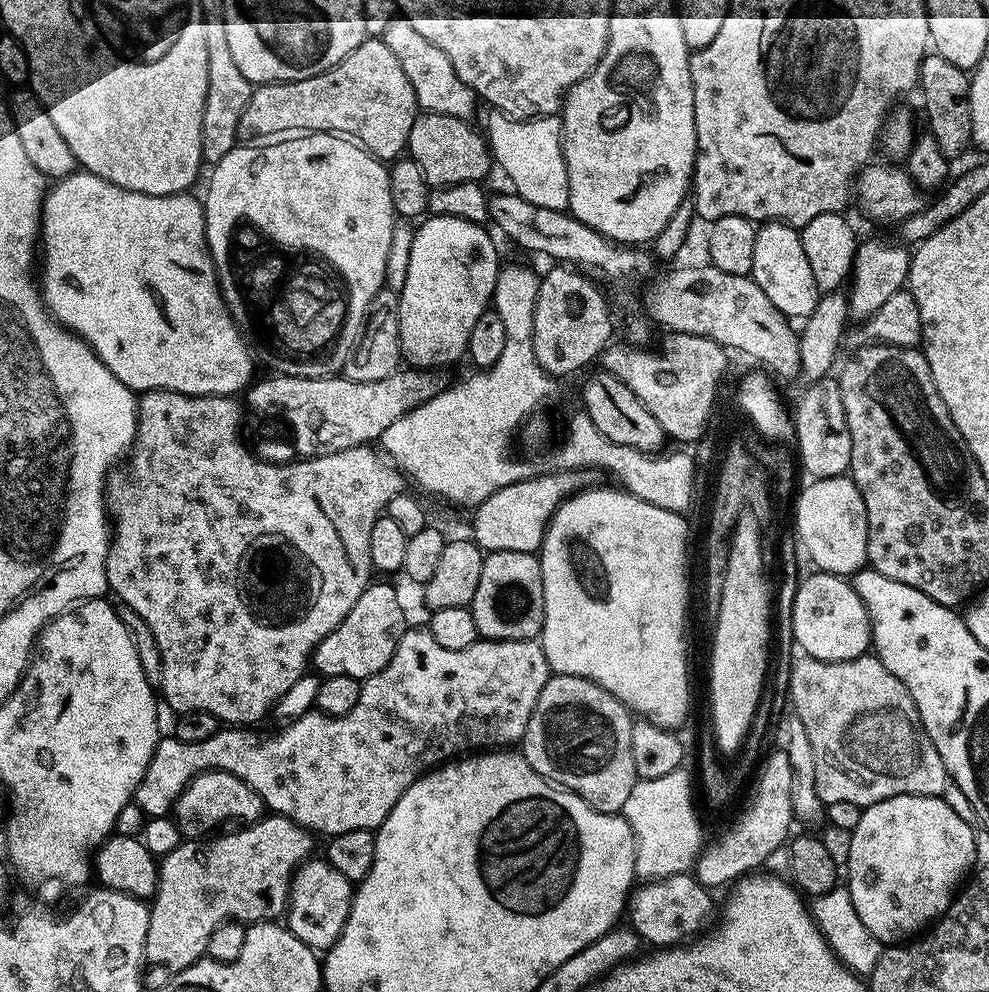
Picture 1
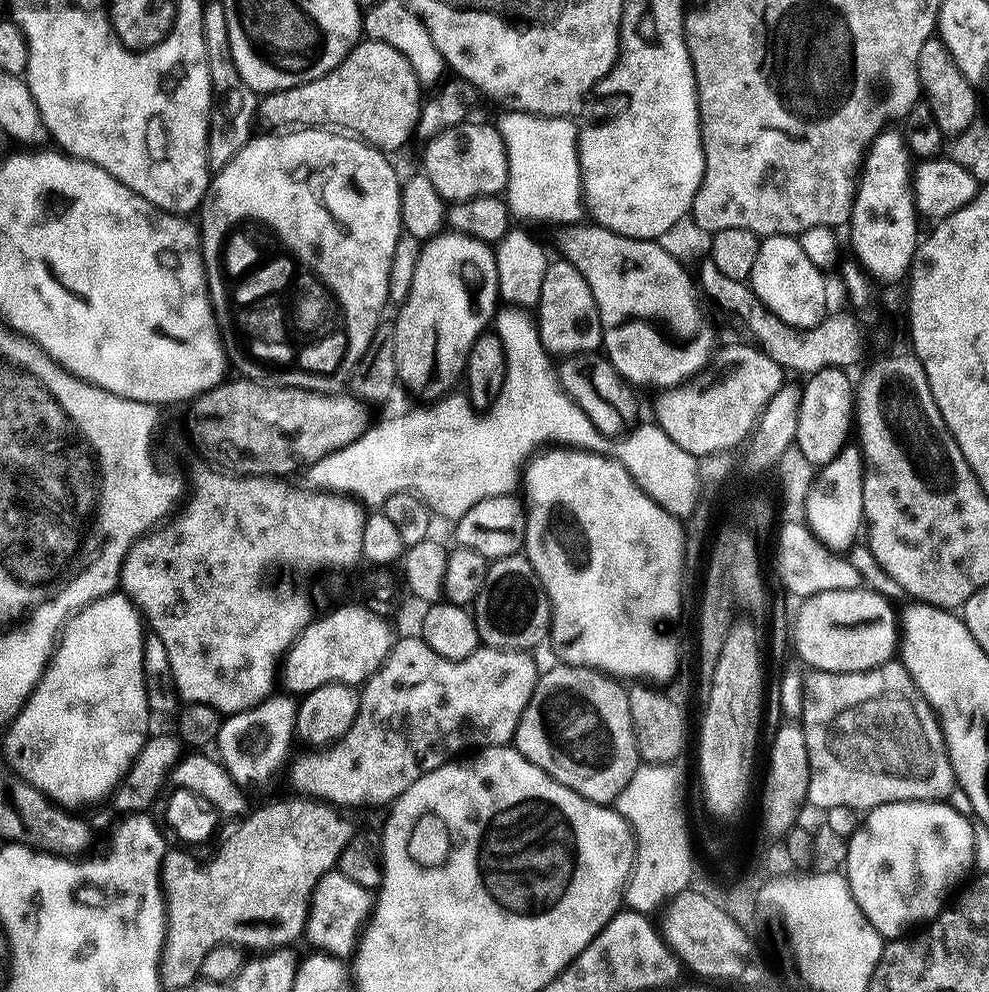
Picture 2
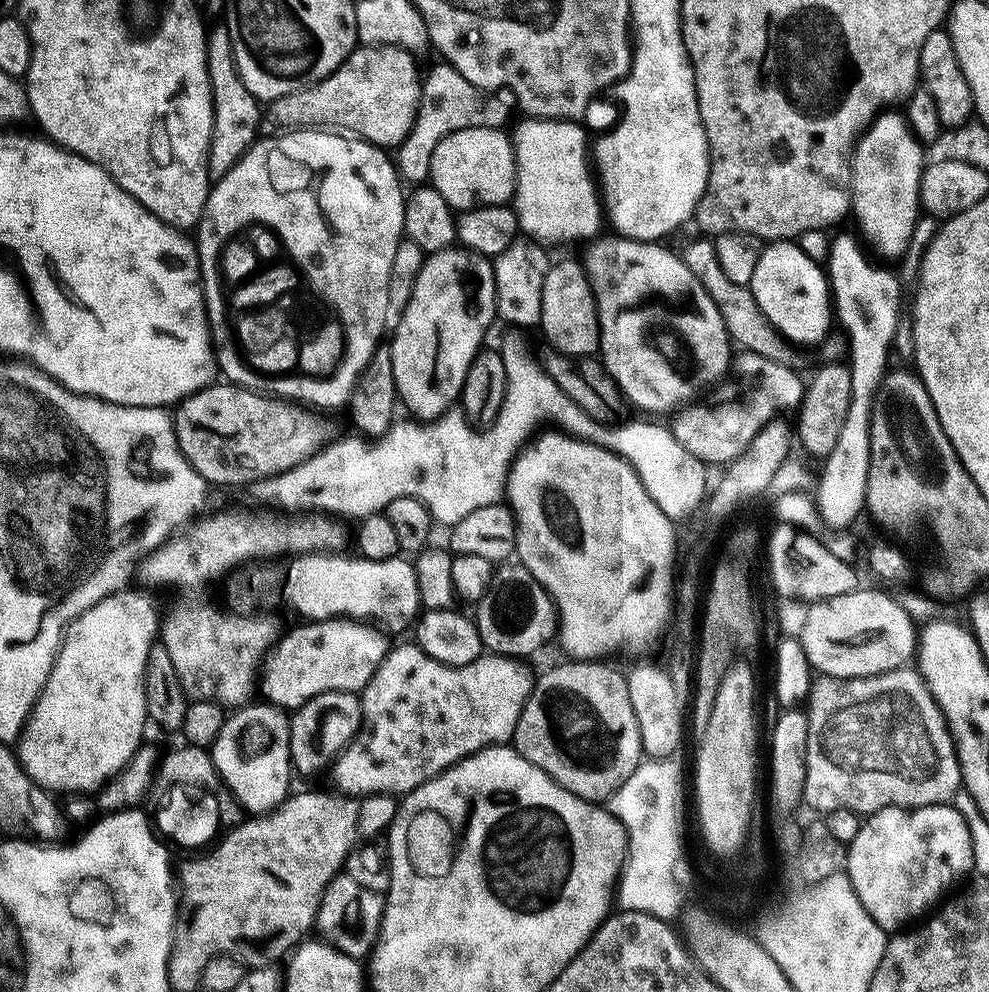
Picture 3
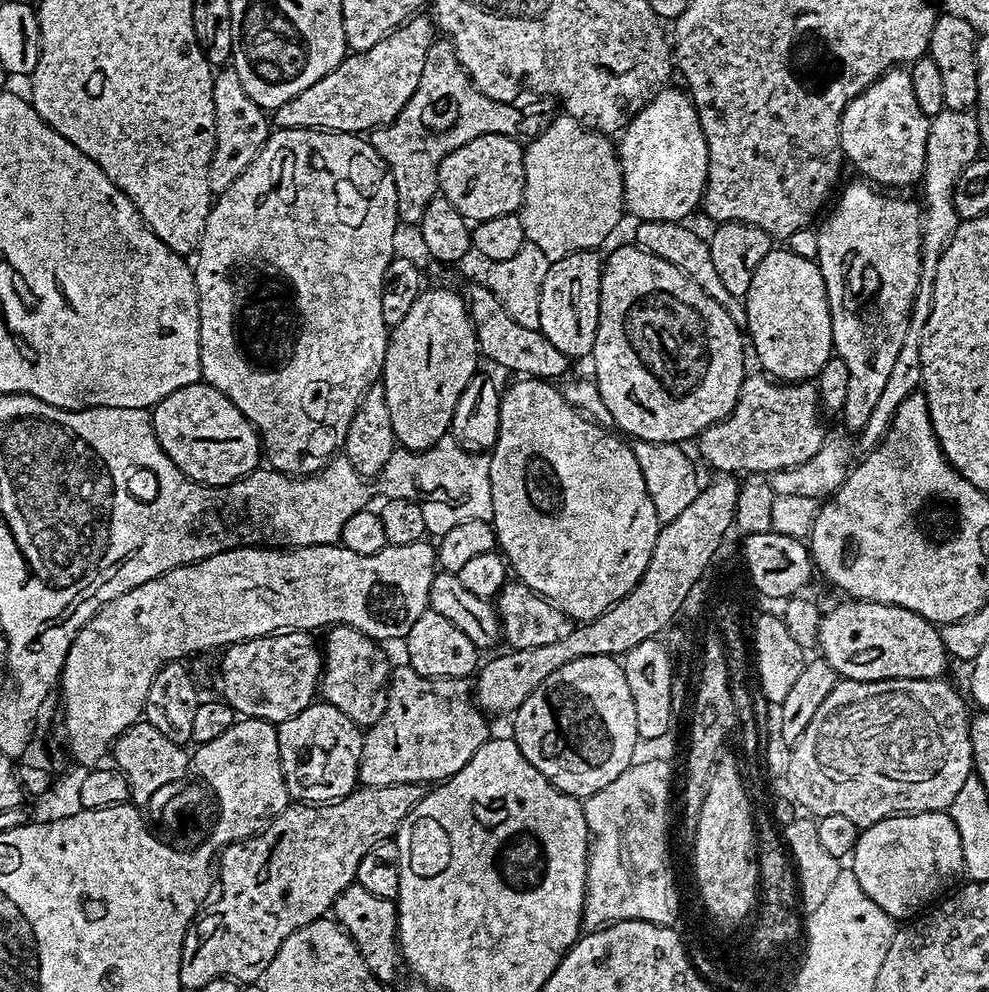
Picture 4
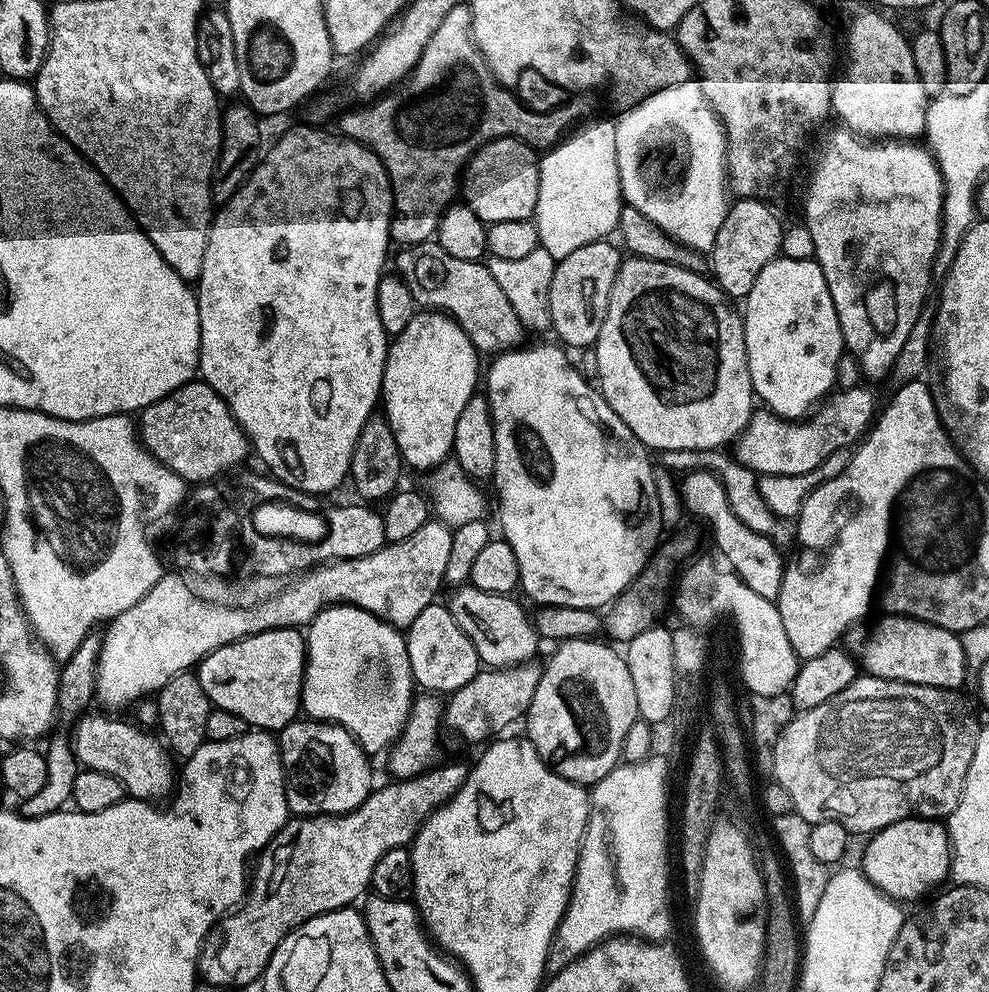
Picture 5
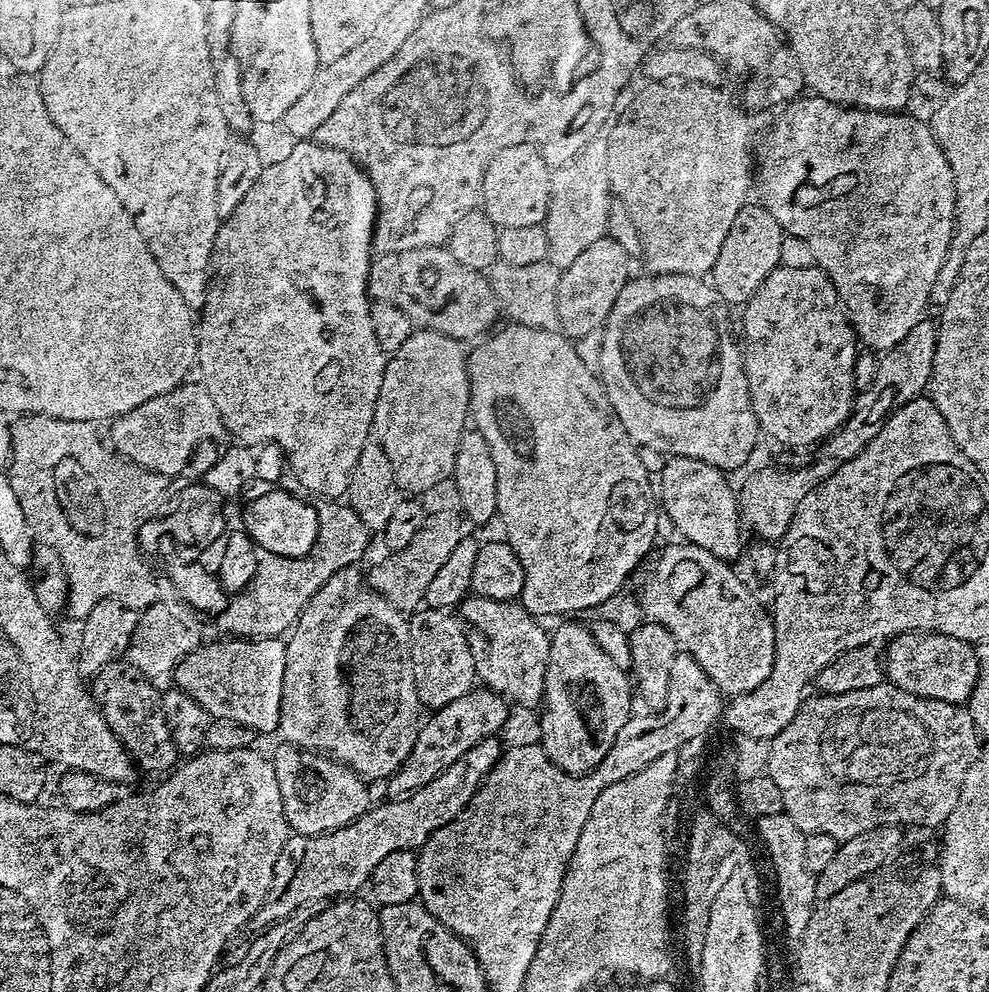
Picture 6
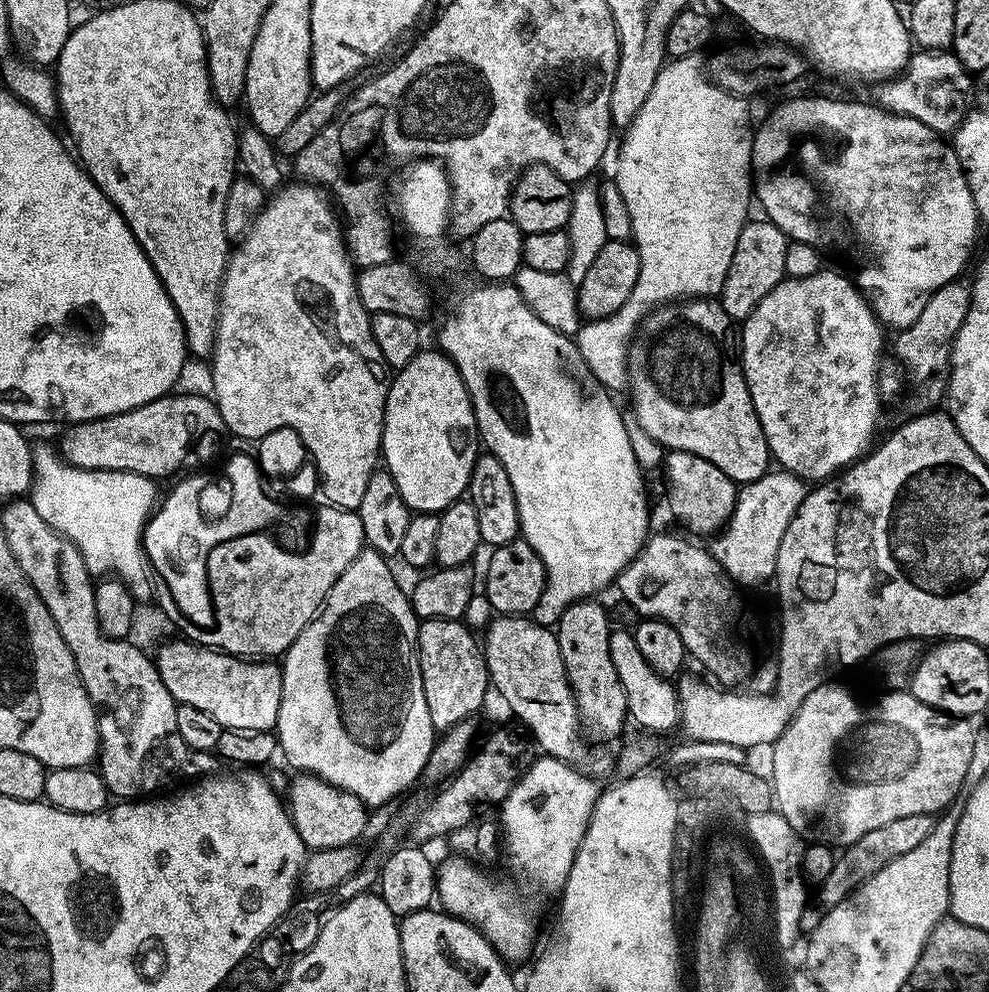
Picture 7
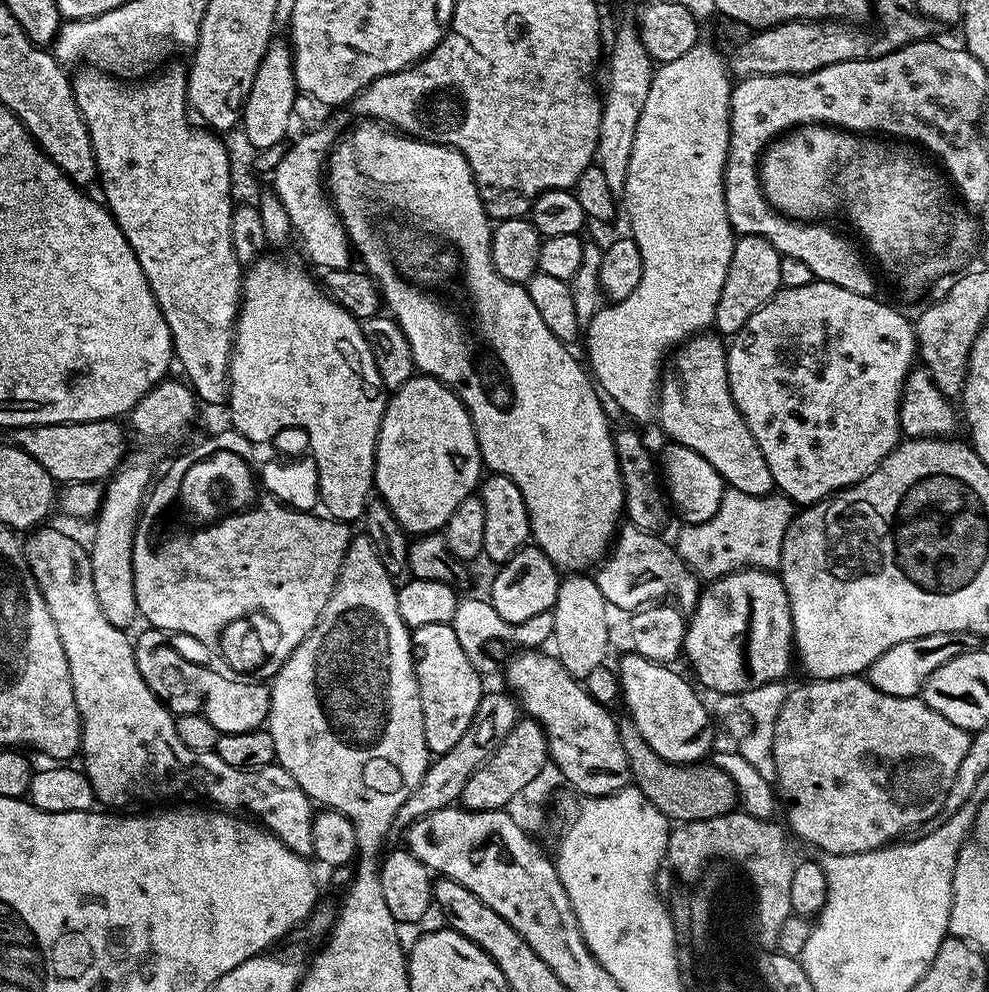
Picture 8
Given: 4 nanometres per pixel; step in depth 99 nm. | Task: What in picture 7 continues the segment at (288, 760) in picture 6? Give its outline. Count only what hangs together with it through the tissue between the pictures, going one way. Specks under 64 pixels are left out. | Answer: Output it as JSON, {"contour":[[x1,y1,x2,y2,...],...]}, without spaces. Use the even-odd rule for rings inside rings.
{"contour":[[307,774,292,776,286,788,287,794,286,809,305,849,347,848,363,837,369,809,358,797]]}

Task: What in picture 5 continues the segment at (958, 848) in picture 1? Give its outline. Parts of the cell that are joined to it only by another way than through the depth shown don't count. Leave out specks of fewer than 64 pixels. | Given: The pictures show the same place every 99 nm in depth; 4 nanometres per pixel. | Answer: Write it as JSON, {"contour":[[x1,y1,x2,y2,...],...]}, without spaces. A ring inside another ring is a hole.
{"contour":[[913,818,894,822,880,832,871,833,867,840,863,874,889,900,920,900,931,888,939,889,945,883,943,880,949,879,952,871,952,843,948,840,947,827,939,819]]}

